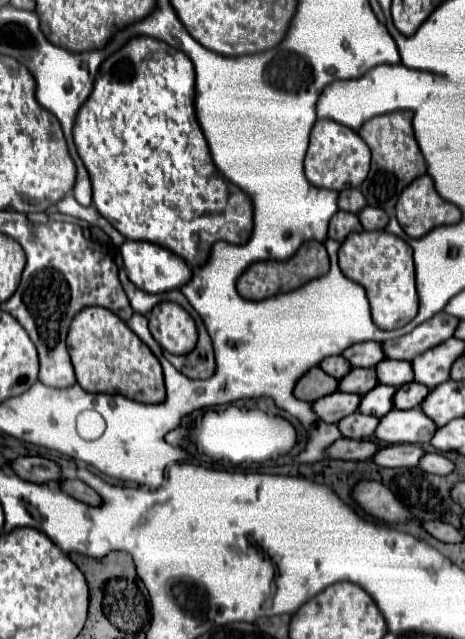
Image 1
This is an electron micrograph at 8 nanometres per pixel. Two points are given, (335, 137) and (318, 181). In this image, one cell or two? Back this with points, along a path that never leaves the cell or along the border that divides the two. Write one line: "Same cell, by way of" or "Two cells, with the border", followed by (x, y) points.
Same cell, by way of (329, 133), (325, 140), (323, 155), (309, 167)

